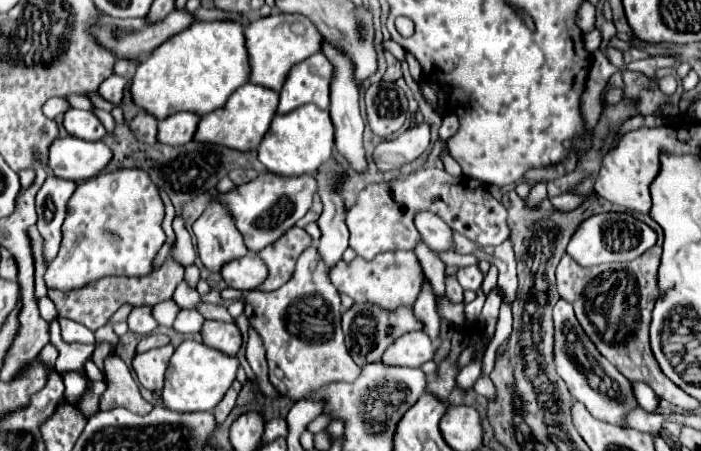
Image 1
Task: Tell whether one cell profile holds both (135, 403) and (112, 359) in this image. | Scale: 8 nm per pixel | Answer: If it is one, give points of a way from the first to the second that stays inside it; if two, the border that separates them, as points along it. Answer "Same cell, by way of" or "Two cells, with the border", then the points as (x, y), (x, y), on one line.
Same cell, by way of (121, 381)

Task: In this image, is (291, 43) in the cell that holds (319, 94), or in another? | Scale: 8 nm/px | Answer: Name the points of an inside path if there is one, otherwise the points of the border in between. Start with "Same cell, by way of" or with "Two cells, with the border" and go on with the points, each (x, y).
Two cells, with the border (279, 93), (289, 70), (294, 65), (299, 65), (299, 62), (304, 62), (313, 54), (321, 51)

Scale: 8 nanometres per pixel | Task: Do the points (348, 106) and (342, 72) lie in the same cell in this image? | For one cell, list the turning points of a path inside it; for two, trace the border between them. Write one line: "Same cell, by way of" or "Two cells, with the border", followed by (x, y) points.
Same cell, by way of (343, 89)

